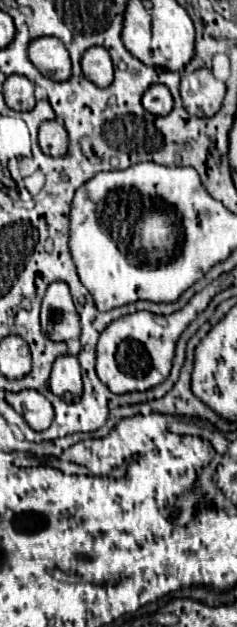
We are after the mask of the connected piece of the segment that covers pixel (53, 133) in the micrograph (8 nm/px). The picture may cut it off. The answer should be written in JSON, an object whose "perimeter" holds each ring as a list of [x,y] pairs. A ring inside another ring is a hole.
{"perimeter":[[[46,120],[38,130],[38,144],[48,156],[62,156],[68,150],[66,128],[58,120]]]}

